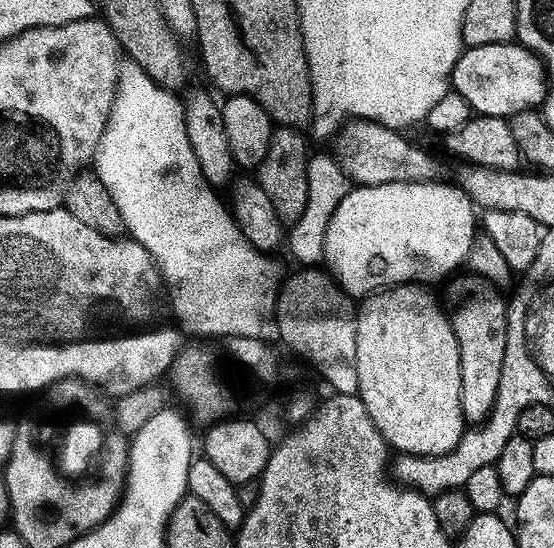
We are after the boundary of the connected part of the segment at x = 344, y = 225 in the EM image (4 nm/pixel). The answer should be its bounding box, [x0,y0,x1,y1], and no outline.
[323,180,477,298]

